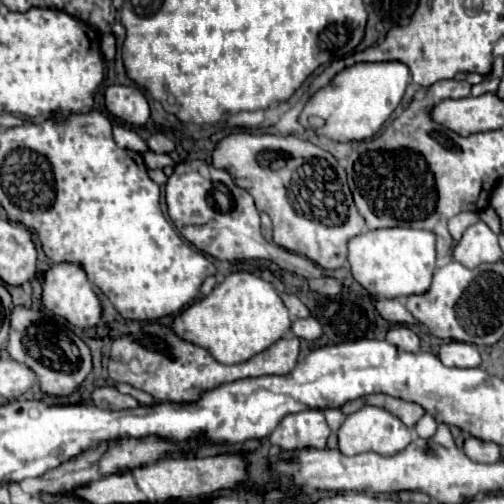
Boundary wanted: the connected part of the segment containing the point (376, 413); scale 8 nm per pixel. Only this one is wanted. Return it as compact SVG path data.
M364 406L356 414L346 416L344 424L340 426L340 442L338 448L344 454L360 454L360 452L378 452L382 456L392 456L400 450L404 450L412 442L414 434L408 426L400 422L400 418L392 416L388 410L378 408L378 406Z

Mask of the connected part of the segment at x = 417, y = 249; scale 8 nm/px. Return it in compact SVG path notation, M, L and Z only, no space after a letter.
M410 226L368 230L348 240L348 262L352 276L376 298L400 298L424 294L436 268L436 236Z

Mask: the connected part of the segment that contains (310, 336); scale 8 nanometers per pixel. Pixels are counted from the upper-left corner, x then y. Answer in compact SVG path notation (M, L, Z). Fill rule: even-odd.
M306 318L306 320L294 320L292 334L304 340L318 340L324 334L324 330L316 318Z

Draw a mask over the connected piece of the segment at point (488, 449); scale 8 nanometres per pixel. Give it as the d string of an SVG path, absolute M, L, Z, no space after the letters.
M470 436L468 440L464 440L464 448L462 448L468 458L472 458L474 462L484 462L484 464L490 464L490 462L498 462L500 460L500 448L498 444L494 442L484 442L484 440L478 440L474 436Z

